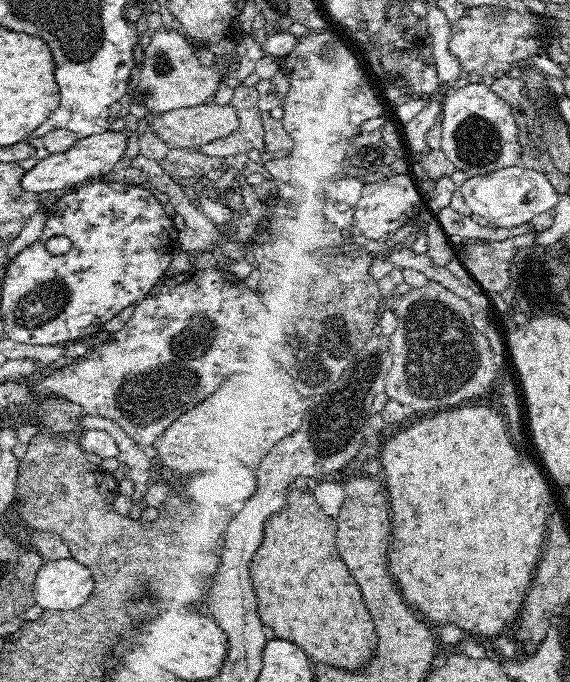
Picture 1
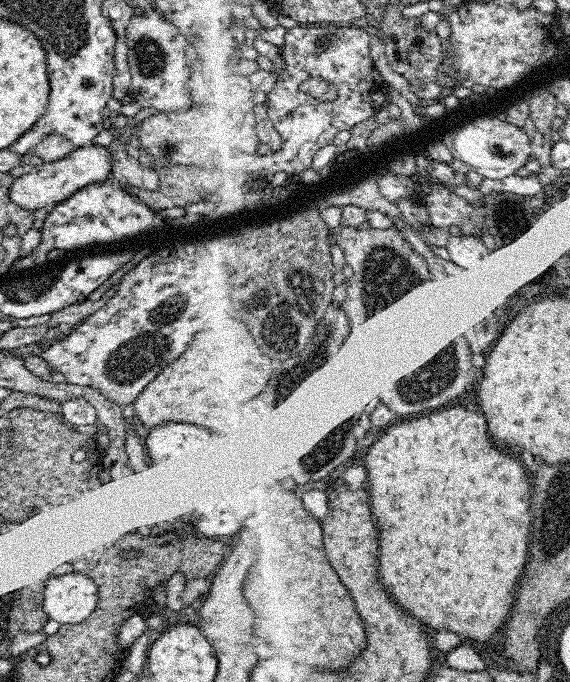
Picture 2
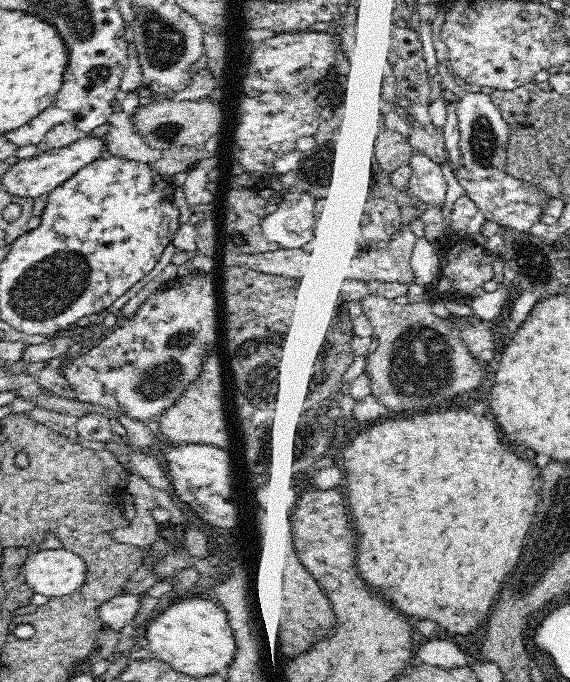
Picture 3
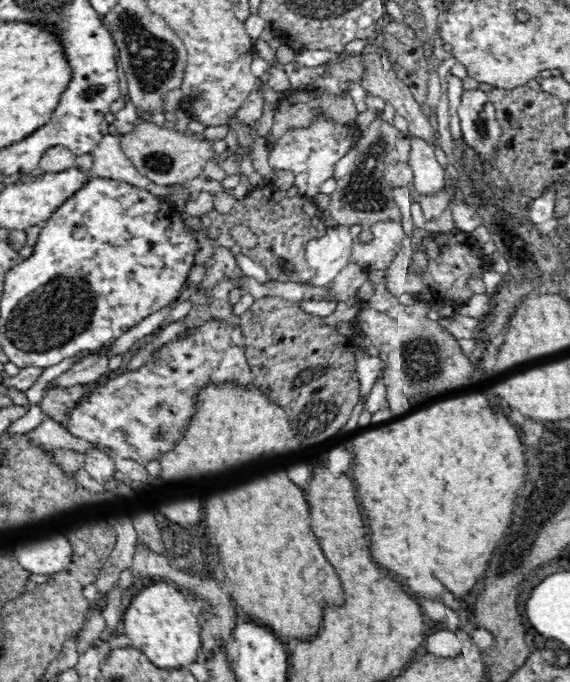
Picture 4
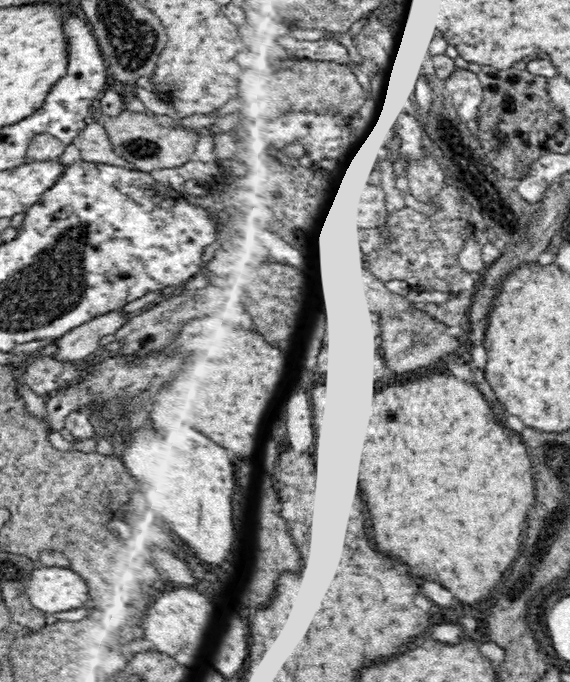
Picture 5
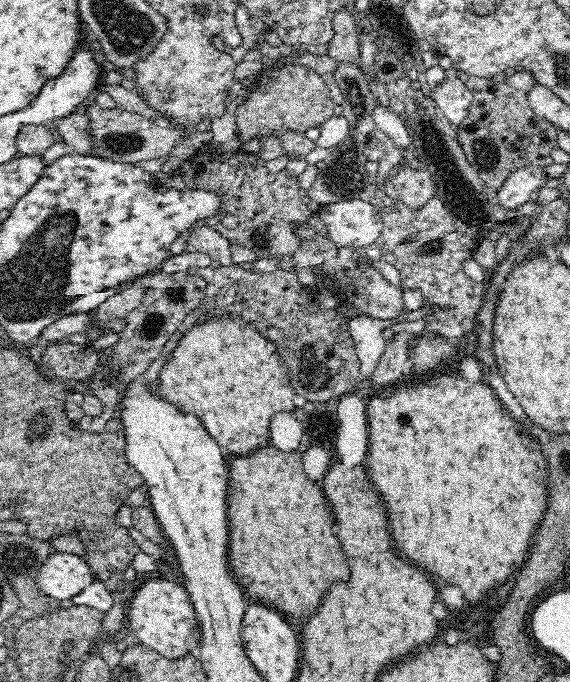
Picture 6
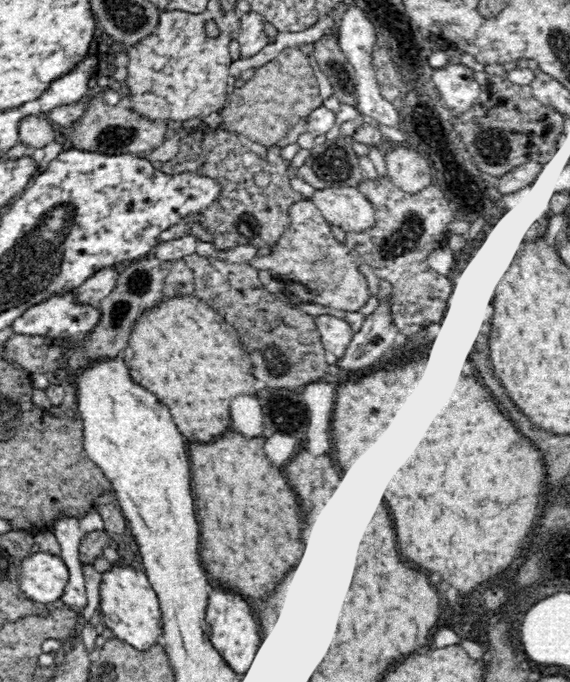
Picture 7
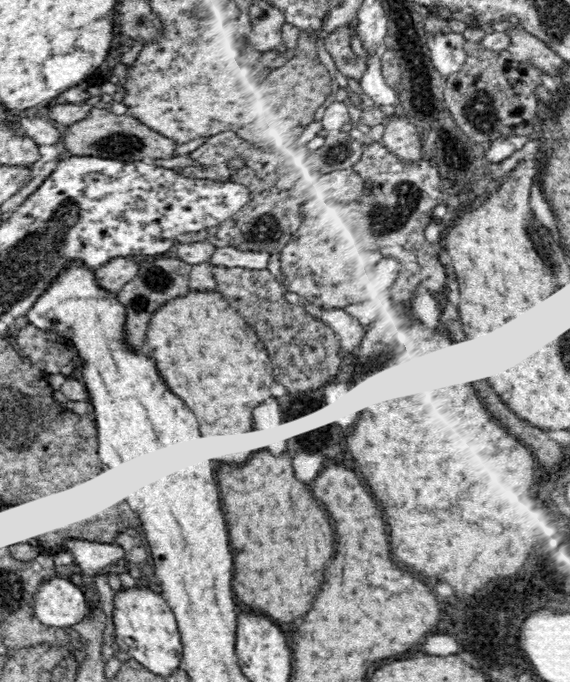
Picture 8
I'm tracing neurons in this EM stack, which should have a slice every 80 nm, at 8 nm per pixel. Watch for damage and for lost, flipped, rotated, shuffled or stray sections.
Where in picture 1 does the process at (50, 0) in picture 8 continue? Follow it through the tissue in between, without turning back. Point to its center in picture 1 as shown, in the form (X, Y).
(1, 88)

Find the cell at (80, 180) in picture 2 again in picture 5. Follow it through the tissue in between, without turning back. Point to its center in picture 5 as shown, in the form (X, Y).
(3, 194)

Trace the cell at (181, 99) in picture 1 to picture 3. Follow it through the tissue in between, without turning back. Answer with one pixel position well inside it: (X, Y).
(168, 39)

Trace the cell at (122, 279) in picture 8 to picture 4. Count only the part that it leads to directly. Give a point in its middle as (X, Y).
(89, 368)

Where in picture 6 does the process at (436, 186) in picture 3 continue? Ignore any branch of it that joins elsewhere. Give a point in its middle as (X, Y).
(386, 120)

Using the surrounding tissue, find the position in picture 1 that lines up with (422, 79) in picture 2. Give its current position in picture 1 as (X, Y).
(407, 76)

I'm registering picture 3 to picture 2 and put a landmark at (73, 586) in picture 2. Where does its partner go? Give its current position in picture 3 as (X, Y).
(60, 562)

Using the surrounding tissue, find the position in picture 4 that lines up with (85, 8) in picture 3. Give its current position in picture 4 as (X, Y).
(78, 26)

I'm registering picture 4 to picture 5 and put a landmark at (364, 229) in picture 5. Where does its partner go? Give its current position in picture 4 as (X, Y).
(382, 268)

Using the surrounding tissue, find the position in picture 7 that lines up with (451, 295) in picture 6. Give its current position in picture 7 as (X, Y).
(424, 291)

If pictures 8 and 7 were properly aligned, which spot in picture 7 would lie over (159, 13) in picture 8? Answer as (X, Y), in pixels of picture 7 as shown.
(143, 2)

